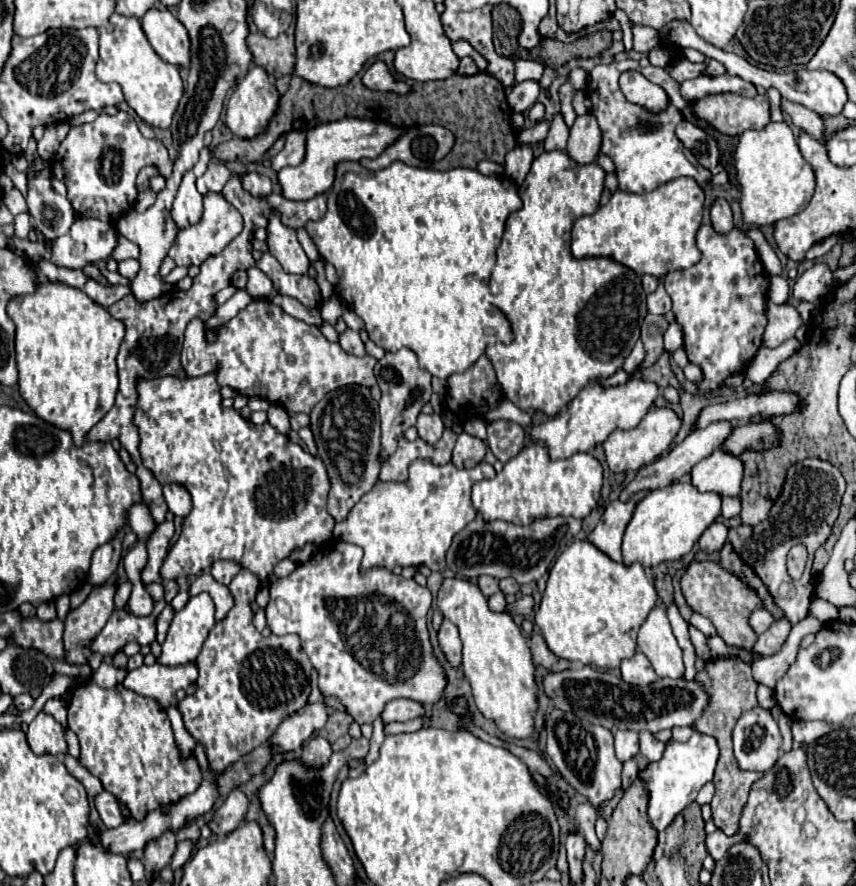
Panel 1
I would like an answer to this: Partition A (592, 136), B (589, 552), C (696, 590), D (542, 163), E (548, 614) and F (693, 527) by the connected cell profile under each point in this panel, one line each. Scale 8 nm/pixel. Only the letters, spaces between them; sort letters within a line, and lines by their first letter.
A
B E
C
D
F

